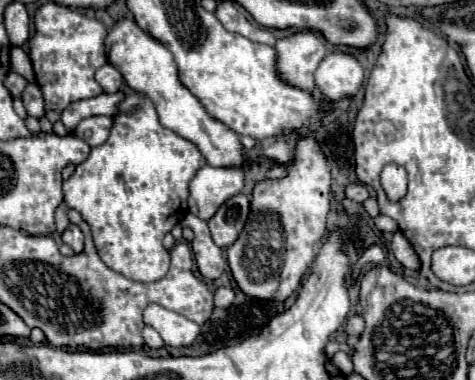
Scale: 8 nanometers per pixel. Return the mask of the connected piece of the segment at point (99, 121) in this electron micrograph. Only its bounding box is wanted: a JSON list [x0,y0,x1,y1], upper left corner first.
[74,115,114,147]

